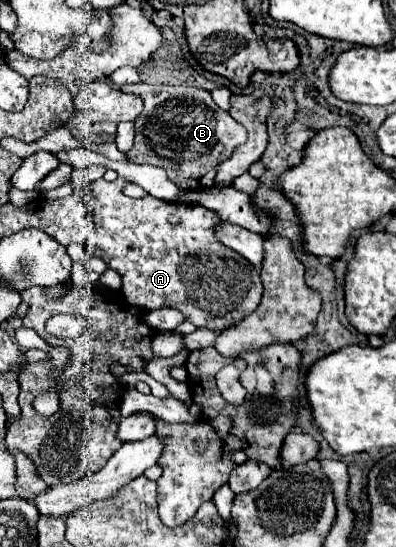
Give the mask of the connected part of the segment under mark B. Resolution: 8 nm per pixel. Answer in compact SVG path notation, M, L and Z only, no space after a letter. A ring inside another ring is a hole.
M135 83L135 85L123 85L121 87L127 93L139 95L143 99L143 111L135 119L135 145L127 153L133 163L149 163L155 167L161 167L167 171L167 177L183 187L183 189L205 189L213 185L213 179L217 175L217 163L223 163L229 159L235 147L245 143L247 137L231 137L231 117L227 111L221 111L209 93L199 91L195 87L171 87L171 85L147 85L147 83Z

